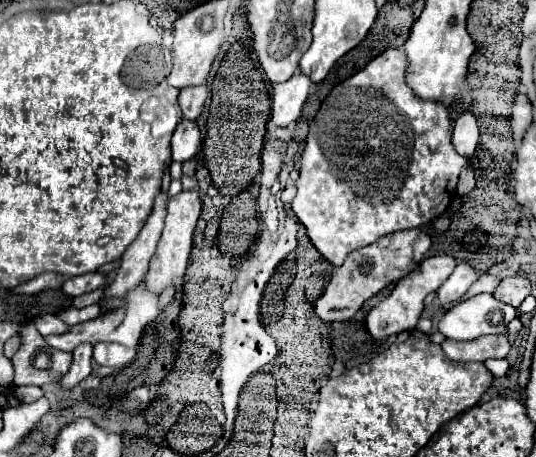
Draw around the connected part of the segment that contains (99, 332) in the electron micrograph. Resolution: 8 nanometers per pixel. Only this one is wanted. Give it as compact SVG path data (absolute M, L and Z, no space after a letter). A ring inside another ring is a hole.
M139 283L139 287L131 289L131 293L127 293L123 307L117 307L117 309L105 313L105 315L99 315L97 319L91 319L91 321L73 325L71 331L65 333L65 335L49 335L49 337L45 337L45 341L53 349L61 349L61 351L73 351L81 343L95 345L99 341L115 341L115 343L121 343L121 345L125 345L129 349L135 349L137 347L137 341L141 339L143 329L153 319L157 319L157 315L159 315L157 297L153 293L147 293L147 289L143 289L143 283Z

